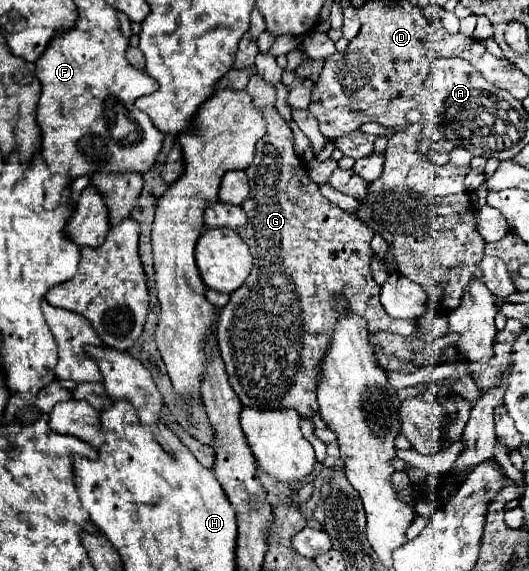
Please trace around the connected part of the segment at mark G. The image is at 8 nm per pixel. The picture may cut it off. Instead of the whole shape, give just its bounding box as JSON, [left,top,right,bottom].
[216,75,416,417]

